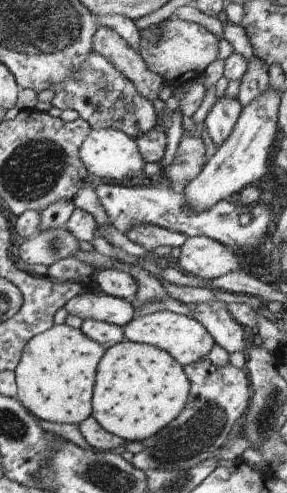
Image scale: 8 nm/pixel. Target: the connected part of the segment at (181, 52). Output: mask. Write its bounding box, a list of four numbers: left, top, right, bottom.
[140,17,220,82]

